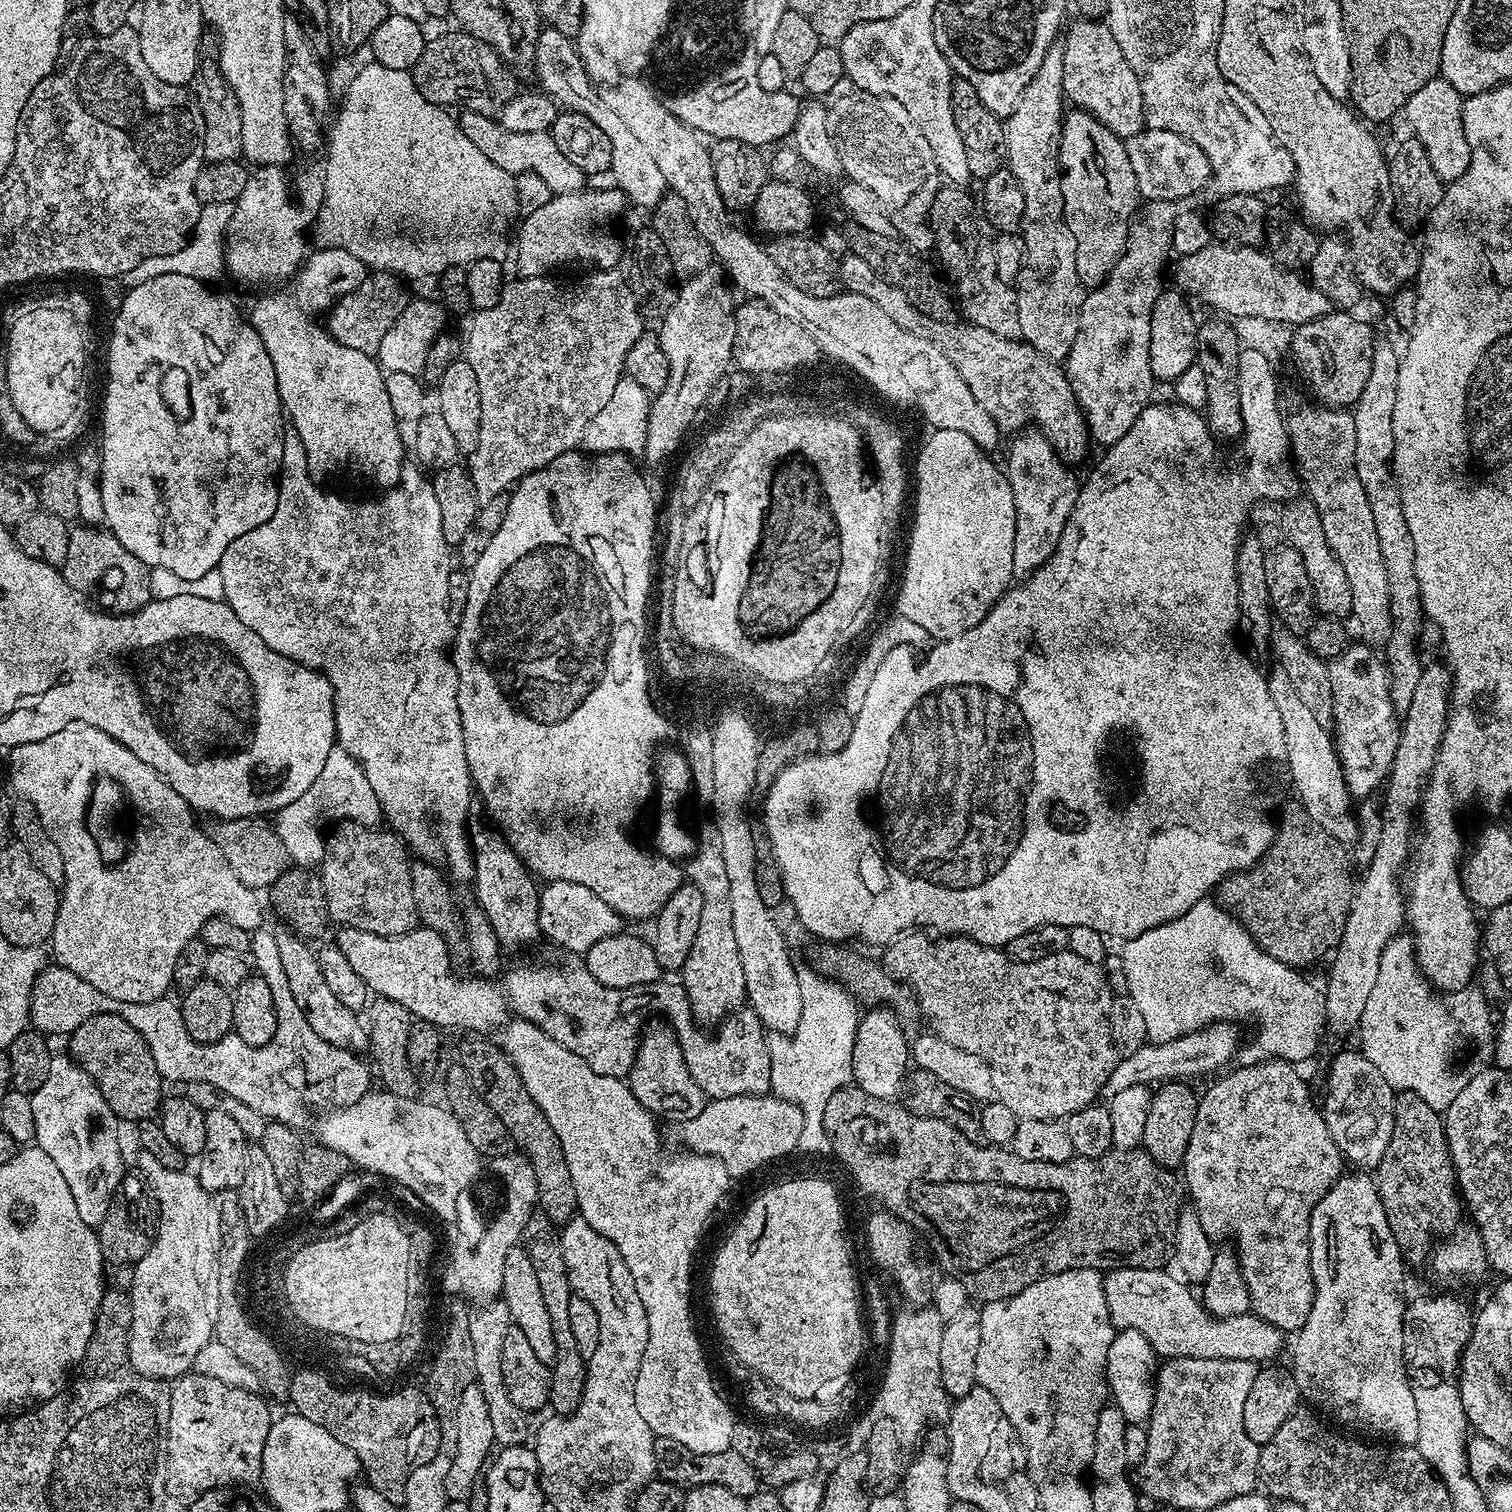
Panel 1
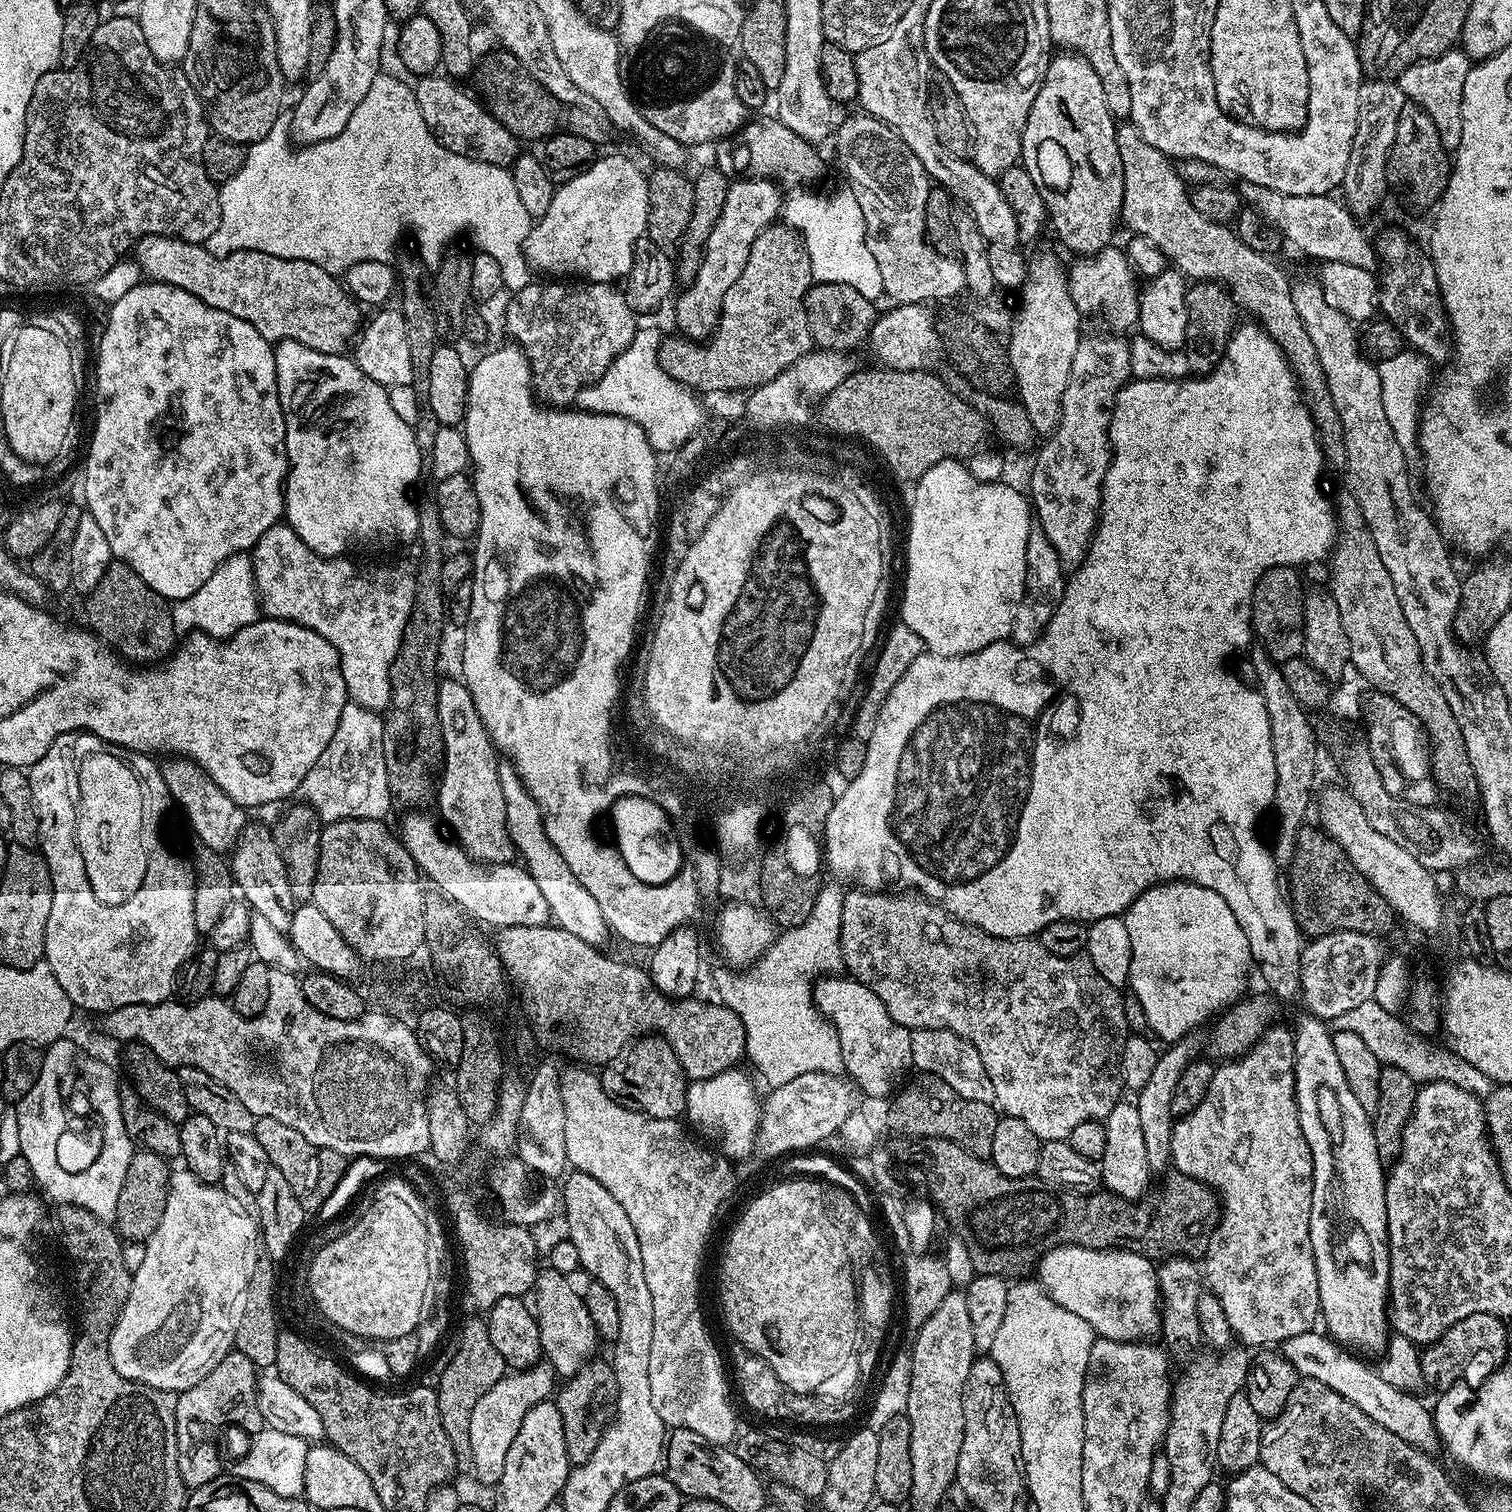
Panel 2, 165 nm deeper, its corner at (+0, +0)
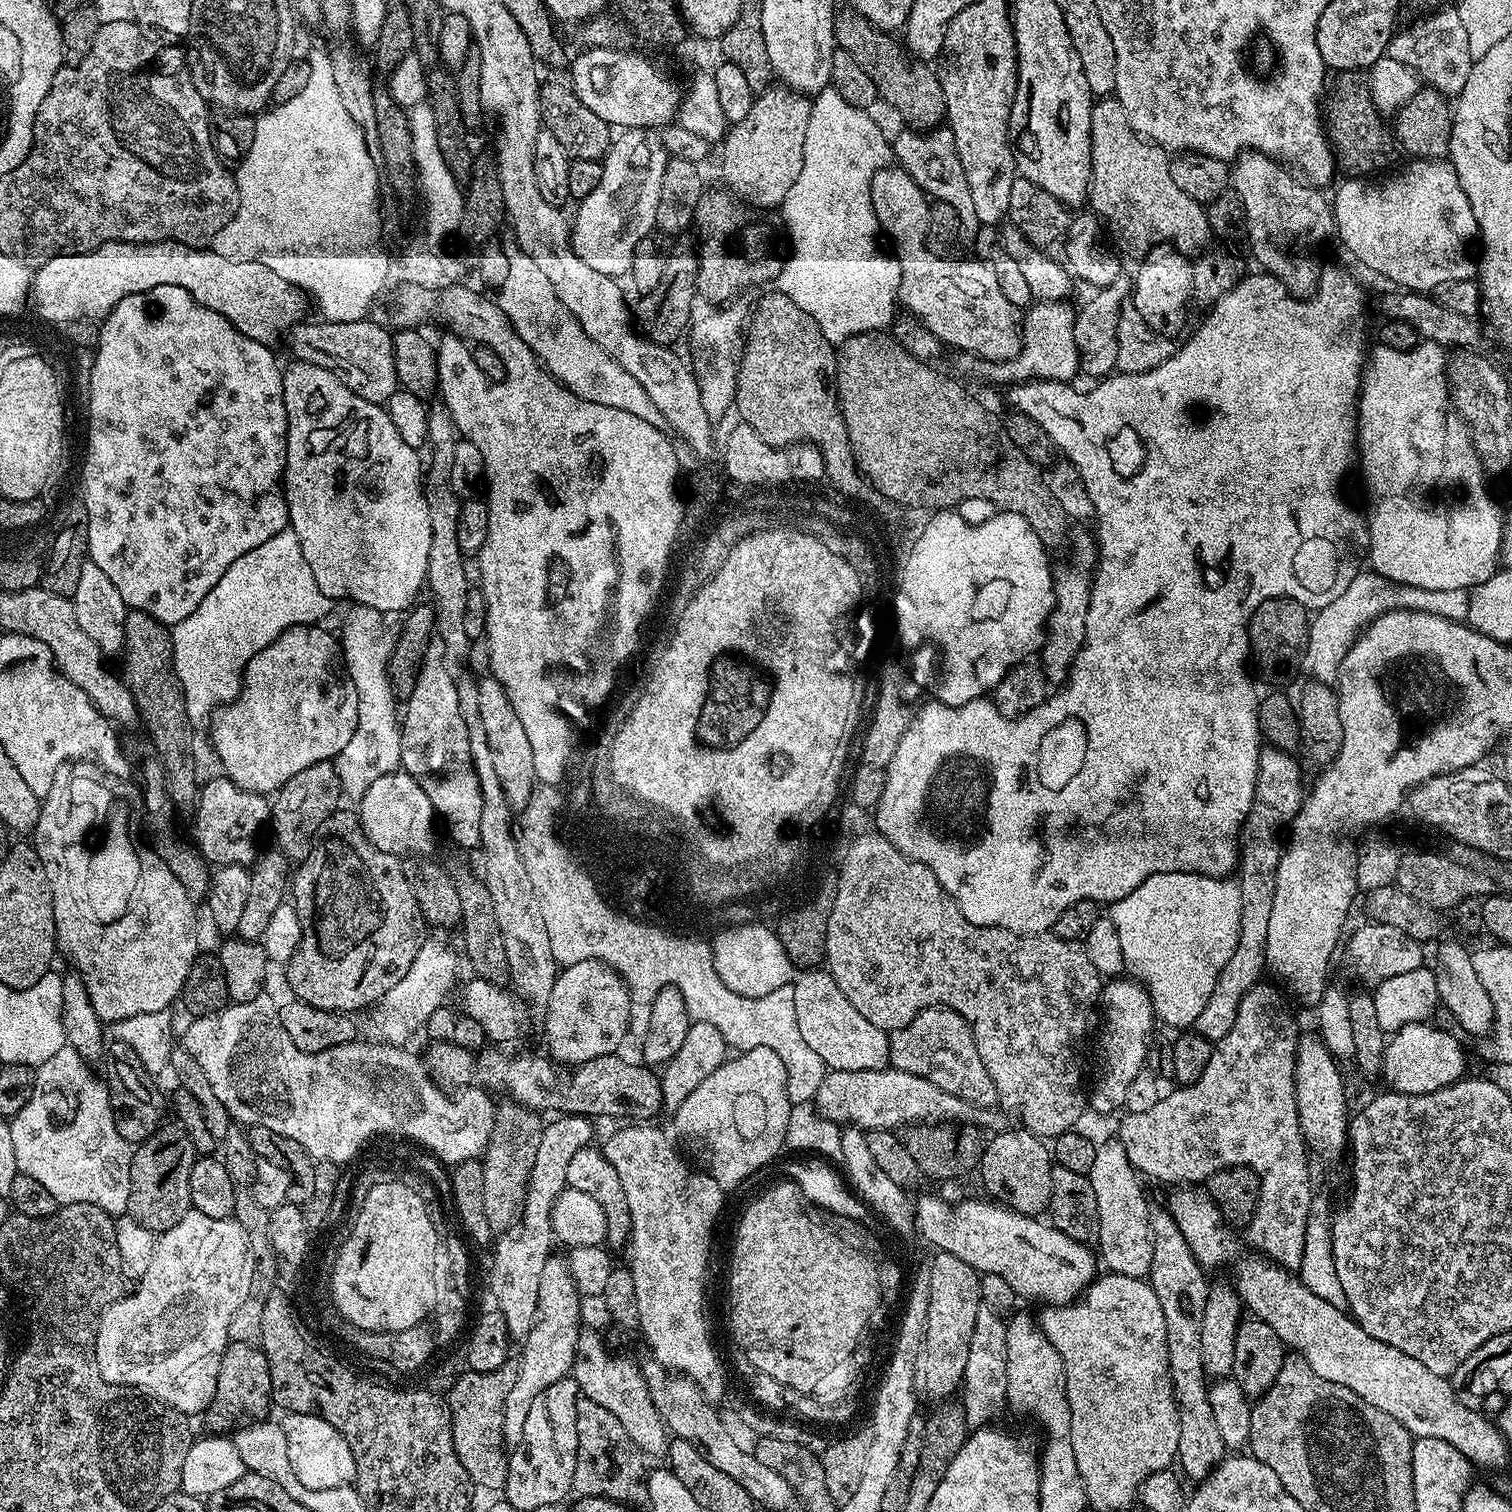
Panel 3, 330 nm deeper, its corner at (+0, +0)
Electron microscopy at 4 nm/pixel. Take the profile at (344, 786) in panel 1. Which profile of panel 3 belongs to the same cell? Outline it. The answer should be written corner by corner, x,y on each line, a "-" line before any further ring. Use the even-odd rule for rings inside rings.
352,604
349,609
338,639
344,649
344,668
358,690
358,726
354,726
354,735
342,746
334,763
341,793
345,797
359,798
370,790
375,779
400,768
401,721
398,708
396,712
398,698
388,680
388,659
396,645
393,629
388,629
385,613
374,610
374,606

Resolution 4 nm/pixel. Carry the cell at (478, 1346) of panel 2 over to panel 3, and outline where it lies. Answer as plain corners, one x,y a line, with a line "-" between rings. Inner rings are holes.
509,1358
505,1364
498,1366
498,1370
472,1371
447,1389
446,1403
452,1415
454,1454
458,1454
458,1462
462,1462
477,1489
499,1493
506,1486
509,1453
502,1434
502,1418
506,1398
510,1398
510,1390
514,1390
514,1382
518,1382
519,1369
519,1363

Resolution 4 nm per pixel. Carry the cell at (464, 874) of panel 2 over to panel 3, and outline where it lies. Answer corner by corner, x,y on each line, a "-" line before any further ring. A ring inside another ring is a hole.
397,770
390,774
382,774
370,785
370,790
359,797
358,815
364,827
366,838
378,846
378,850
386,850
393,854
428,854
432,848
432,820
434,813
430,798
426,798
426,790
418,786
418,782
408,772

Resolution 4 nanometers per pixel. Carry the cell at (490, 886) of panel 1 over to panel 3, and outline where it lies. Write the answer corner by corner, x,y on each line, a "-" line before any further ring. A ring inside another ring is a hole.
439,639
430,642
406,704
408,709
405,712
403,709
400,726
400,768
414,777
422,790
426,790
433,813
444,819
453,842
460,848
479,849
482,790
470,758
466,722
462,722
462,710
458,710
458,690
454,690
454,682
450,682
450,674
446,674
444,647

